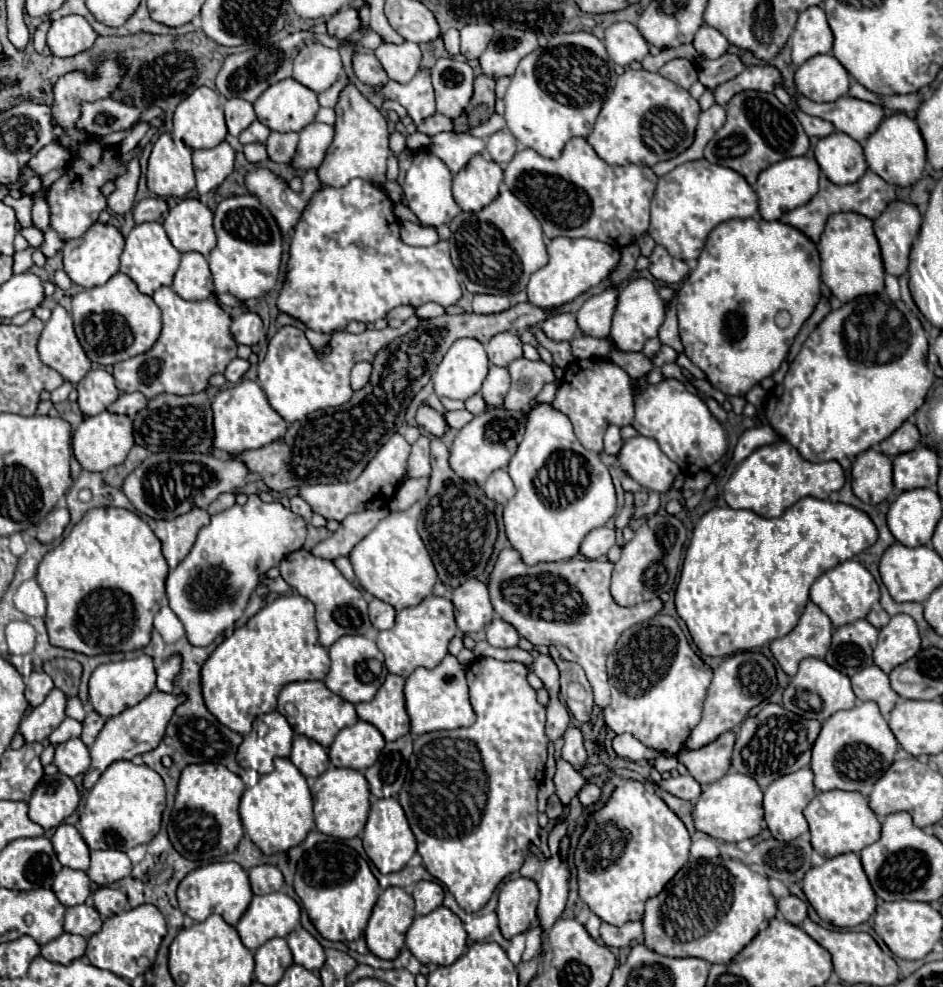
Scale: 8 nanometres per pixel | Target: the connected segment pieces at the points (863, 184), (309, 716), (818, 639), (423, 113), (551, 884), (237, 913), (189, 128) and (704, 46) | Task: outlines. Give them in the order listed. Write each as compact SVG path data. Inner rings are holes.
M866 171L864 177L852 185L834 185L826 175L820 177L820 191L818 195L814 195L814 199L810 199L810 203L802 205L802 207L796 207L794 211L788 211L786 215L782 215L782 223L788 223L792 227L798 227L804 235L808 235L814 243L820 241L820 235L824 231L824 225L826 225L826 219L832 215L832 213L840 213L840 211L854 211L854 213L860 213L868 219L876 219L886 203L894 201L896 199L896 187L886 183L882 177L874 175L874 171Z
M296 681L284 685L278 695L278 711L288 719L290 727L296 733L318 741L322 747L330 747L340 729L350 727L358 721L354 705L332 693L324 685L324 681Z
M812 601L806 605L796 629L782 639L774 639L770 649L778 659L780 667L794 677L798 671L798 663L806 657L822 659L830 647L832 639L832 621L828 615L814 605Z
M420 69L408 83L396 83L390 79L382 87L374 87L374 91L384 99L398 101L410 113L416 125L436 113L430 69Z
M546 859L542 865L542 879L538 881L540 901L538 901L538 919L542 929L542 949L548 941L550 927L560 919L566 897L568 897L568 869L560 859Z
M234 861L224 863L210 863L190 871L182 883L178 885L178 907L184 915L192 917L194 921L204 921L210 913L218 913L224 917L228 925L236 925L244 911L252 901L252 889L248 881L248 873Z
M198 87L174 111L172 135L190 149L210 149L224 141L224 101L214 89Z
M708 25L700 27L694 37L696 51L706 59L718 59L720 55L724 55L728 51L728 45L730 45L728 39L720 31L716 31L714 27L708 27Z

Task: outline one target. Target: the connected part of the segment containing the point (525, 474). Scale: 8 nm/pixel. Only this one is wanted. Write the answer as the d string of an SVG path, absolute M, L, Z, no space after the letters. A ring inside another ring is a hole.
M542 403L528 411L526 435L518 445L518 451L508 463L508 475L516 485L516 495L504 507L504 527L508 541L522 553L524 563L534 565L540 561L564 561L572 559L580 551L582 539L596 527L608 523L616 511L616 495L610 473L600 461L598 453L588 451L576 439L572 423L560 411L554 411L548 403Z

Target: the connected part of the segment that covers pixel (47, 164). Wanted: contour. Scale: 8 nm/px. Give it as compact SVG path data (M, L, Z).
M58 141L48 143L46 147L42 147L30 161L26 167L30 167L32 171L36 171L38 175L44 175L56 167L64 167L70 161L70 151L64 149Z

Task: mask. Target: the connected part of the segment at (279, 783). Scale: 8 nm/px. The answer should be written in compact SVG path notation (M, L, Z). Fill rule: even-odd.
M276 757L274 771L260 775L254 787L248 787L240 801L240 817L248 837L258 845L264 855L274 855L300 845L314 829L312 795L306 777L296 769L290 759Z

